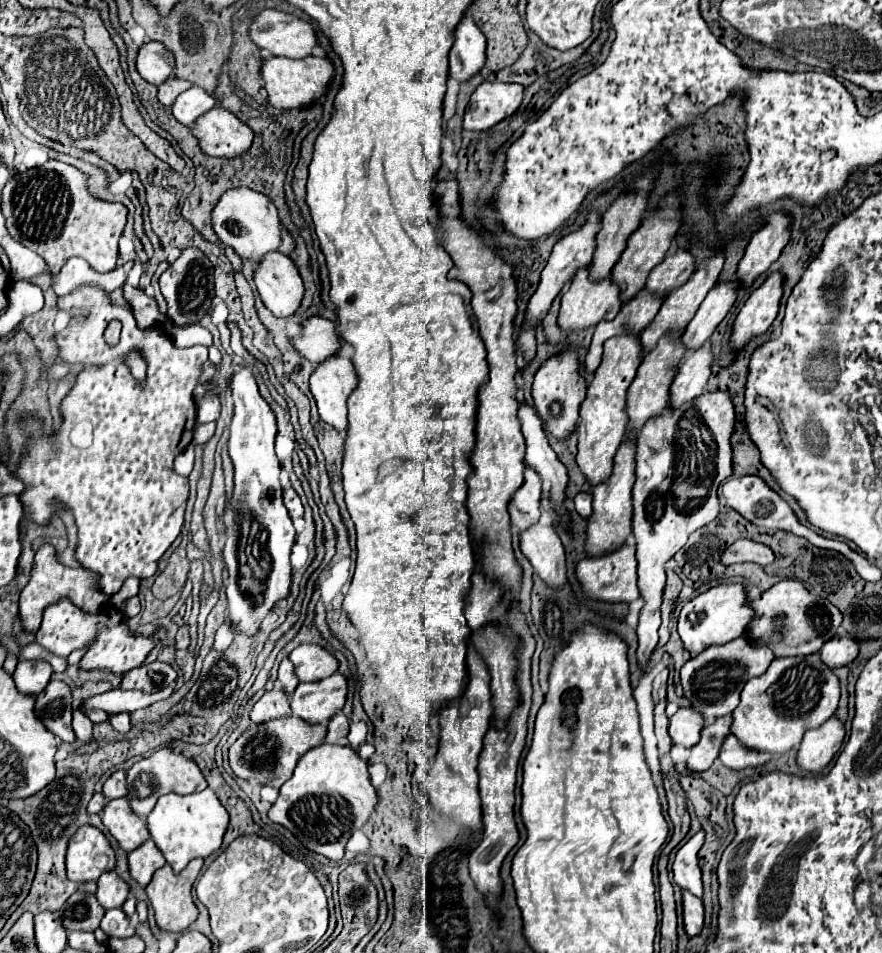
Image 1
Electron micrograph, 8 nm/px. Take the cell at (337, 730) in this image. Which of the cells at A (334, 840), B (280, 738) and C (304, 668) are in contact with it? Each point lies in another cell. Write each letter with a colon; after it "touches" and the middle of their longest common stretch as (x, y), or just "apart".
A: touches (335, 744)
B: touches (325, 734)
C: apart

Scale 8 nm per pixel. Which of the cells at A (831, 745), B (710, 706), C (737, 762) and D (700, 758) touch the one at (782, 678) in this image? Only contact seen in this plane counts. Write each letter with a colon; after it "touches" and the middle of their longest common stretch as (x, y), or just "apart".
A: touches (813, 728)
B: touches (749, 680)
C: touches (750, 747)
D: touches (731, 724)

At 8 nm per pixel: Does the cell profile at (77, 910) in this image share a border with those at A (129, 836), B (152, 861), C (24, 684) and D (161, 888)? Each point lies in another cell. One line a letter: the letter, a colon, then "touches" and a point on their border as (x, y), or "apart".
A: apart
B: apart
C: apart
D: apart

